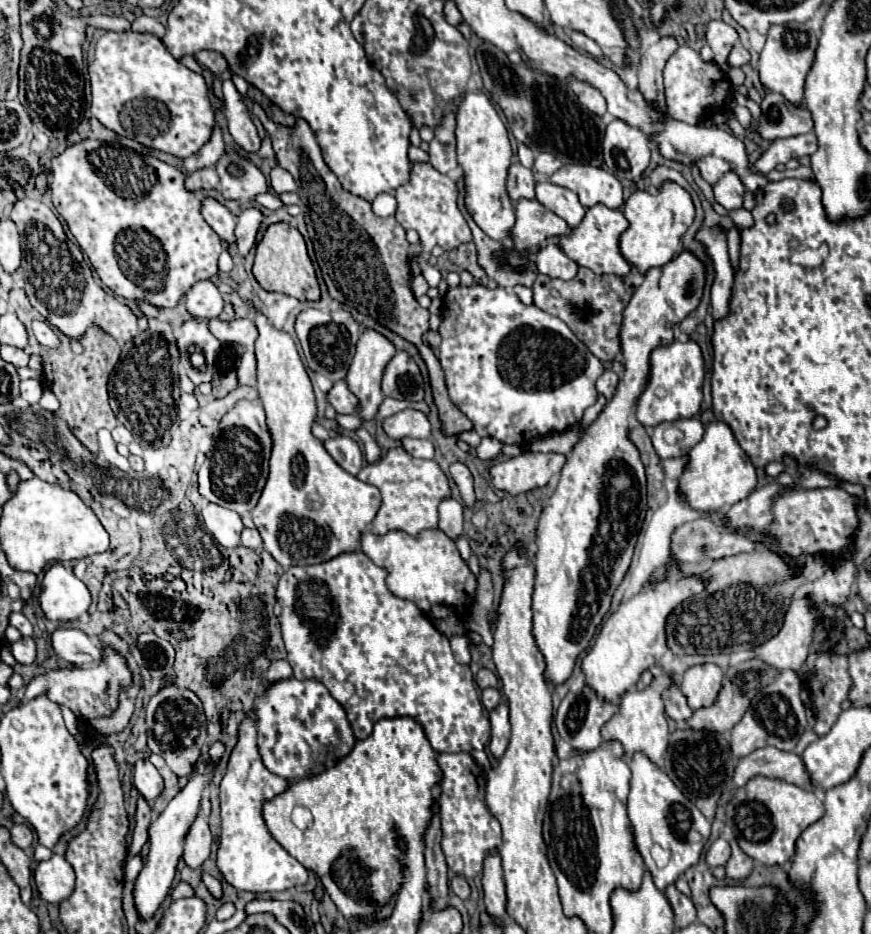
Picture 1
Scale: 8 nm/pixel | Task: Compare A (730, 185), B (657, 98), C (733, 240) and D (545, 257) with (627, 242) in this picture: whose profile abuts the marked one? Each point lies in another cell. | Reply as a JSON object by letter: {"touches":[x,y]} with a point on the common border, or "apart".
{"A":"apart","B":"apart","C":"apart","D":"apart"}

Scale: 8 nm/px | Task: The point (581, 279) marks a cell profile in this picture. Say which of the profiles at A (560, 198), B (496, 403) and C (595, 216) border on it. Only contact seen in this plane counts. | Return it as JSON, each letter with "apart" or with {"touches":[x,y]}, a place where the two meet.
{"A":"apart","B":{"touches":[572,332]},"C":{"touches":[604,273]}}

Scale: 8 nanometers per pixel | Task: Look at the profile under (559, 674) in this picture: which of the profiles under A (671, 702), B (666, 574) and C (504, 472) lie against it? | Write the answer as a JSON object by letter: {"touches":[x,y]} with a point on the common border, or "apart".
{"A":"apart","B":{"touches":[592,641]},"C":{"touches":[562,467]}}

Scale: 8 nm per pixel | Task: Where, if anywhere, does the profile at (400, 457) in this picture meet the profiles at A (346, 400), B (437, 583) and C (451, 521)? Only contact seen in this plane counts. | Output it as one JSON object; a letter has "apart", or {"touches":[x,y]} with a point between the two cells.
{"A":"apart","B":{"touches":[402,530]},"C":{"touches":[437,510]}}

